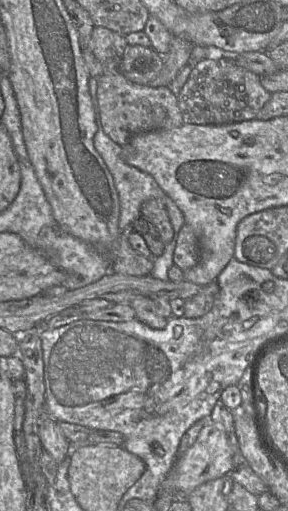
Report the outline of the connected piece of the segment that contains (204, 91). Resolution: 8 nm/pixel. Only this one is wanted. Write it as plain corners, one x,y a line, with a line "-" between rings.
227,58
204,59
192,69
177,96
177,102
184,124
231,124
257,119
261,109
270,100
271,96
272,94
261,85
260,77
257,74
237,65
234,60

